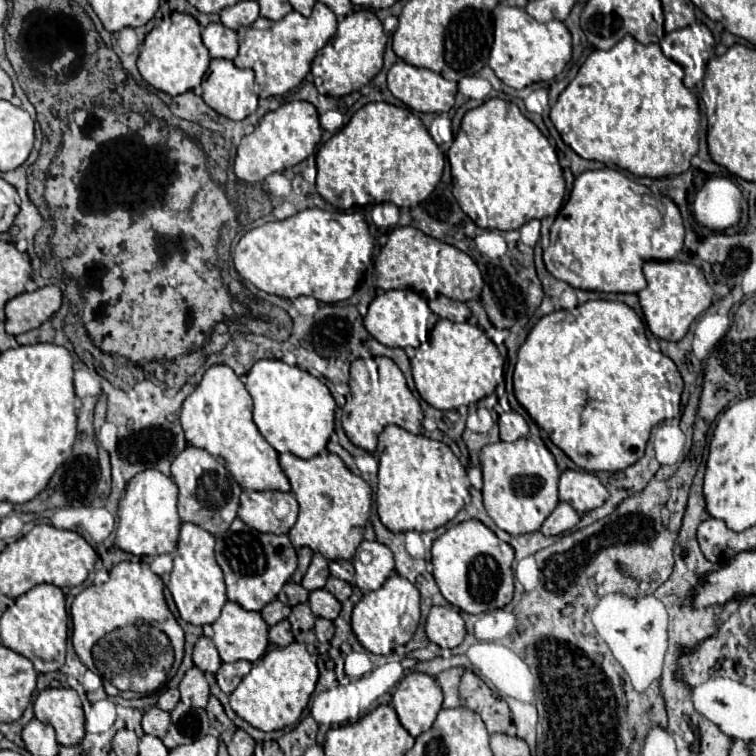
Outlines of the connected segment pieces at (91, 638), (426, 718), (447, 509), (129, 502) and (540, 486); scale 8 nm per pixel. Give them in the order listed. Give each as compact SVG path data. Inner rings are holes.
M123 561L117 563L109 571L109 581L105 585L91 585L83 589L70 608L70 616L73 617L73 647L83 665L91 671L95 671L93 657L91 657L91 647L105 635L111 633L117 627L147 621L171 639L171 645L175 649L175 661L177 665L183 659L183 629L179 627L177 619L169 611L163 595L163 581L159 575L151 571L151 567L145 561Z
M419 671L407 673L393 693L393 707L399 721L413 737L431 729L441 703L443 695L435 677Z
M387 425L379 435L377 453L377 513L389 531L433 531L464 508L465 497L469 497L469 479L445 443L413 435L397 425Z
M145 469L137 473L129 485L125 497L119 501L119 525L115 533L115 543L133 555L161 555L171 553L177 547L177 537L181 529L181 519L177 515L177 485L171 477L157 469Z
M525 437L513 443L497 441L485 445L479 461L483 469L483 503L487 515L495 521L495 525L511 535L537 531L559 503L560 470L552 453L544 446L542 456L539 445L533 439ZM523 477L533 477L533 481L521 481Z

